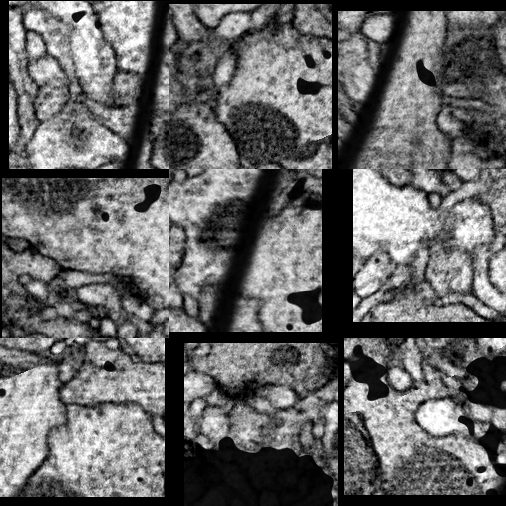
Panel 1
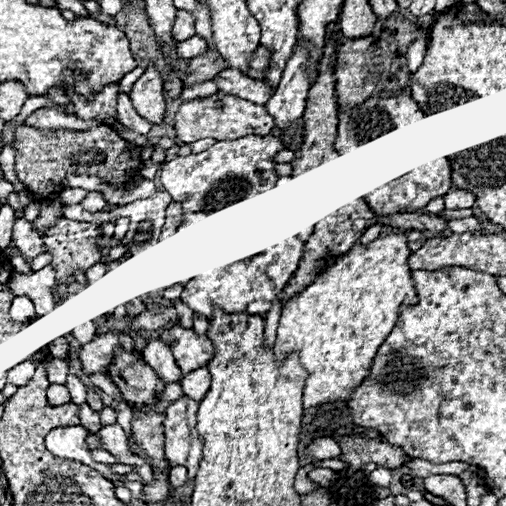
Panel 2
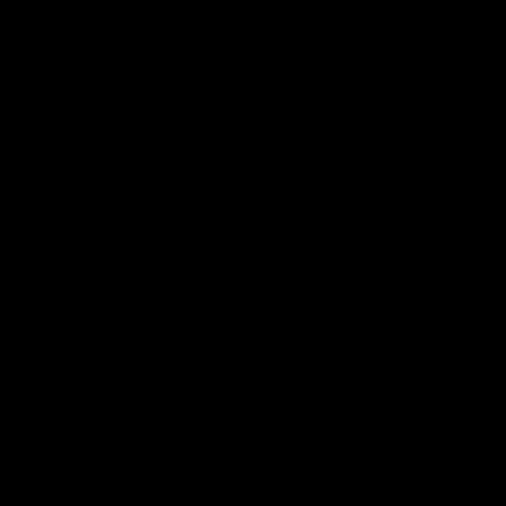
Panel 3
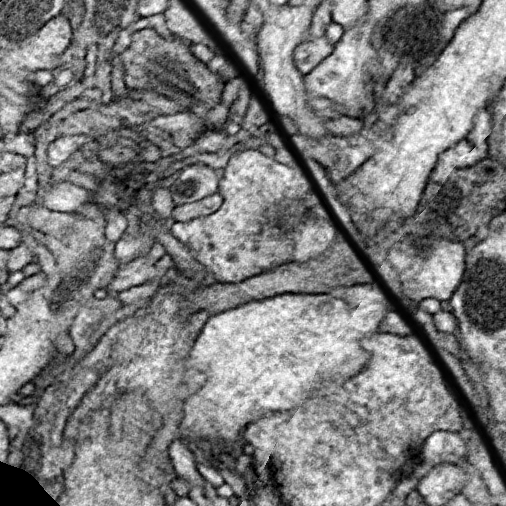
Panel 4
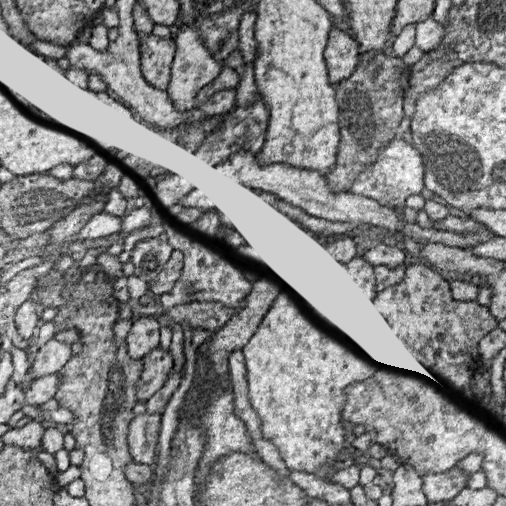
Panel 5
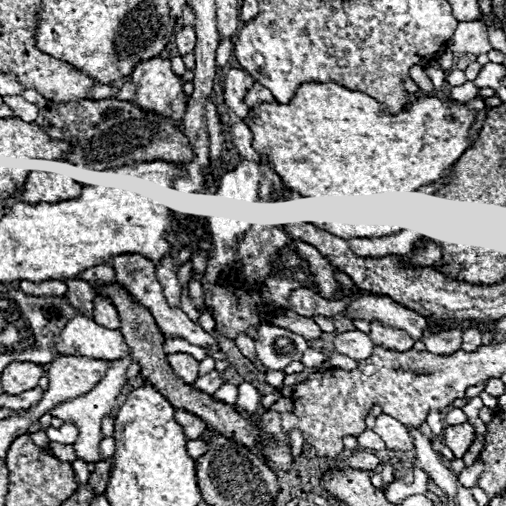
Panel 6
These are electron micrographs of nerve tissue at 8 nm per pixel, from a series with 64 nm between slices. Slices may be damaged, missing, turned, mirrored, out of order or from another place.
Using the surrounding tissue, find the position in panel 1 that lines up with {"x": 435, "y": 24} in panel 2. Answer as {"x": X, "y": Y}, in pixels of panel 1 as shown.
{"x": 248, "y": 47}

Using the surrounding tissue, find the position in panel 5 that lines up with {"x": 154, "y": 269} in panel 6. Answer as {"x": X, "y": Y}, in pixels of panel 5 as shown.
{"x": 244, "y": 156}

